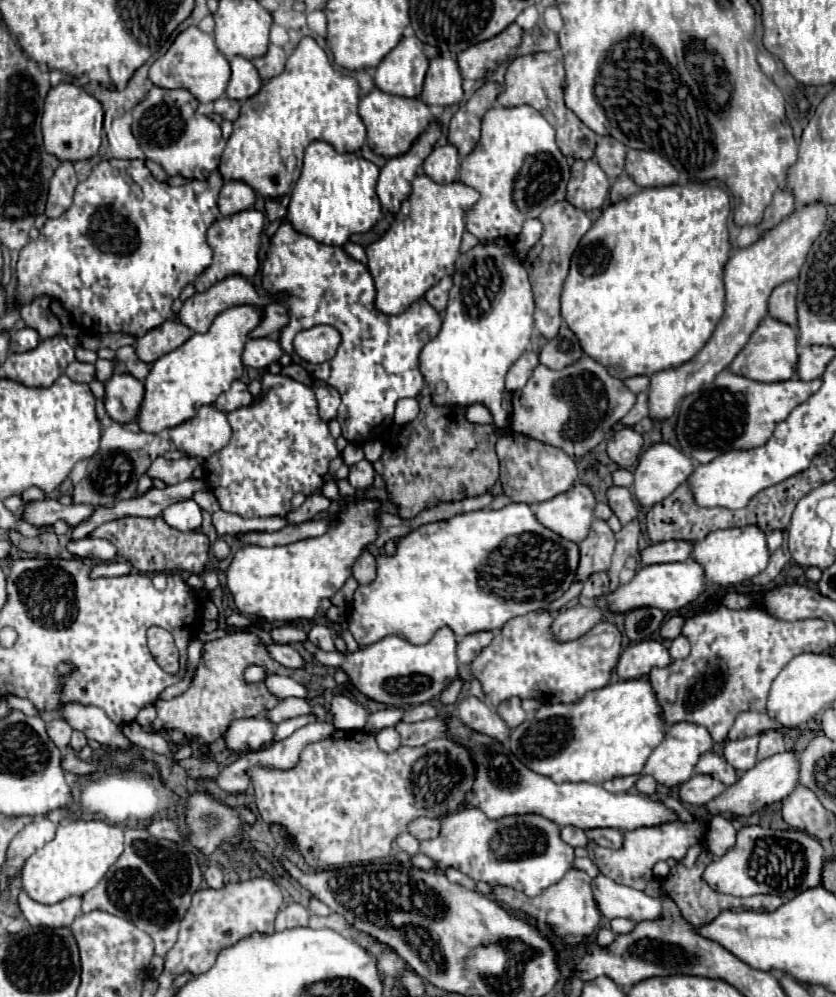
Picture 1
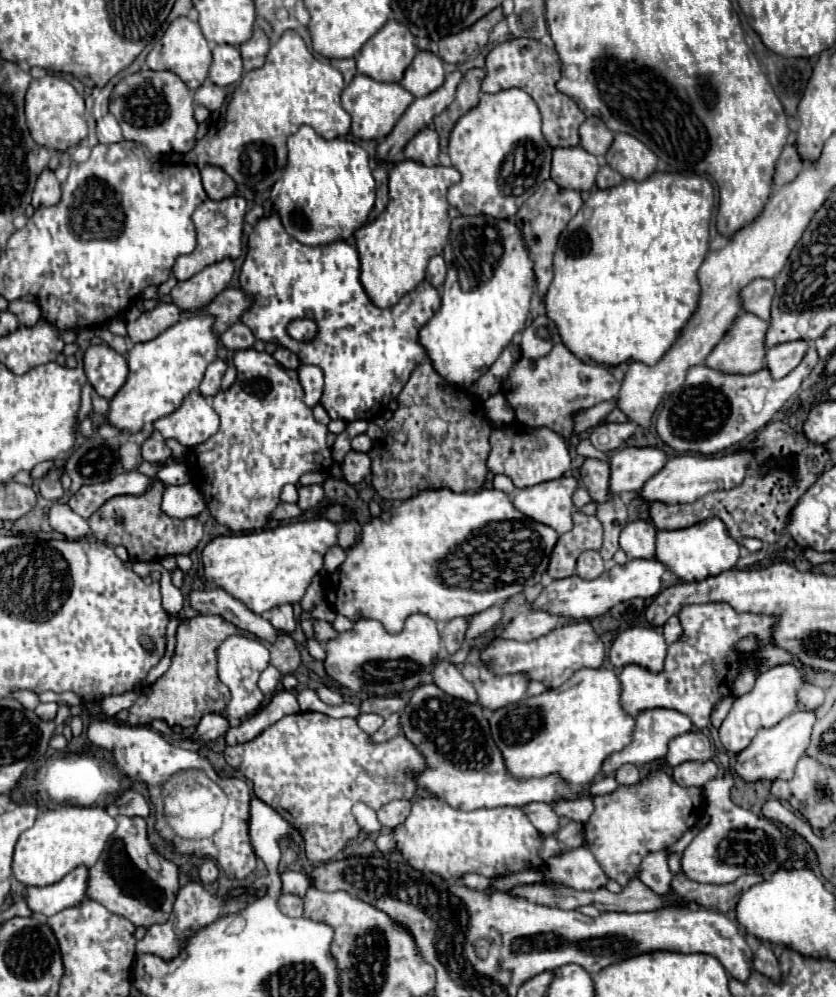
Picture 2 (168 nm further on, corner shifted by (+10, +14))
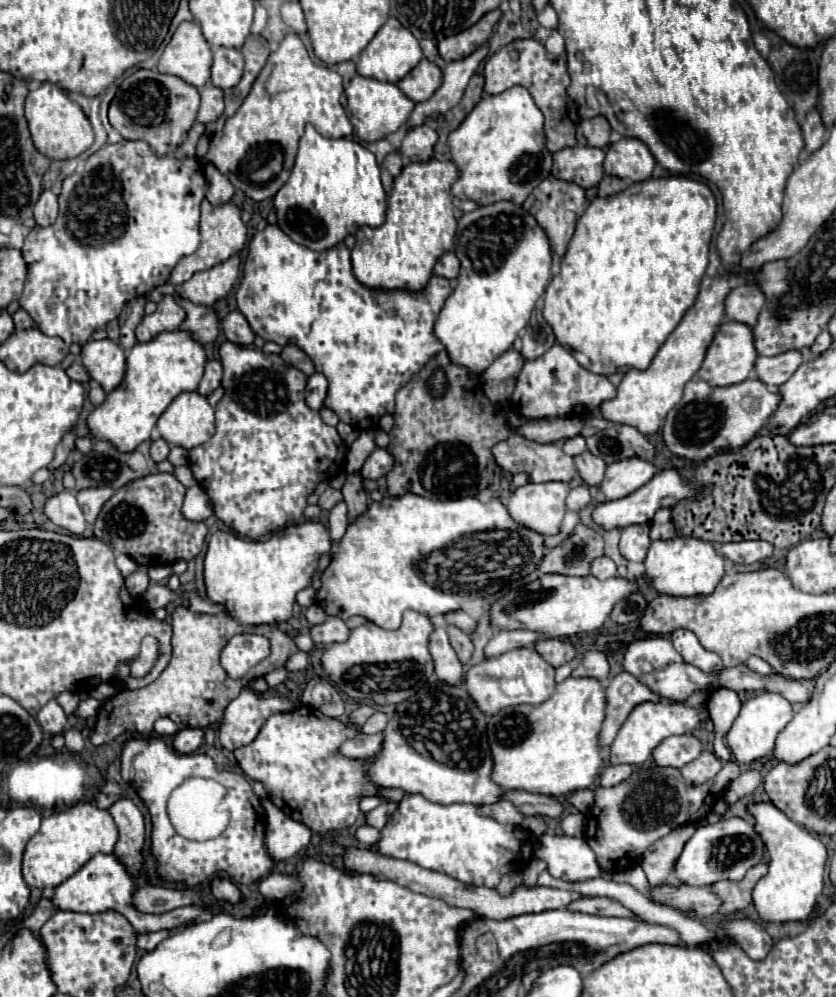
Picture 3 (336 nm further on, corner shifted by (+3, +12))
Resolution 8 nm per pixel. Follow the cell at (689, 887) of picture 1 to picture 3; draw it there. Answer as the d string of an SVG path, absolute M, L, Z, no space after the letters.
M758 863L748 869L742 881L718 881L712 885L712 891L720 895L722 903L722 915L728 915L732 911L746 909L752 903L752 889L758 883L758 879L766 875L766 863Z

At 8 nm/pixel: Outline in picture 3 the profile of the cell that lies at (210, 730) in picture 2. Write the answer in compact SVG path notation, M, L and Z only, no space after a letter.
M184 727L180 729L176 735L174 735L174 741L172 741L172 749L178 751L178 753L194 753L202 747L202 737L204 737L204 731L202 729L190 729L190 727Z

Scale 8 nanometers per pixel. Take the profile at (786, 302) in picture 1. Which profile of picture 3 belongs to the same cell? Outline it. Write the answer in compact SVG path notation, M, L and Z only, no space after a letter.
M738 283L730 289L730 293L724 301L724 313L732 321L746 323L746 325L754 327L764 303L766 303L766 297L756 285Z

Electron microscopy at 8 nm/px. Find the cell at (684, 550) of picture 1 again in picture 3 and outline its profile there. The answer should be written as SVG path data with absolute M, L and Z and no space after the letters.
M642 523L642 525L630 525L622 529L622 537L620 537L620 553L628 559L628 561L644 561L646 559L646 551L650 547L650 525Z

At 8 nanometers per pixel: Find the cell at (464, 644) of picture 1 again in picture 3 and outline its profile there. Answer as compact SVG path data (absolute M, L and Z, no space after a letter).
M448 625L448 635L450 635L450 645L452 645L452 649L456 651L458 659L460 659L462 663L468 663L470 657L472 657L472 651L474 651L470 637L468 637L462 629L458 629L458 627L454 627L454 625Z

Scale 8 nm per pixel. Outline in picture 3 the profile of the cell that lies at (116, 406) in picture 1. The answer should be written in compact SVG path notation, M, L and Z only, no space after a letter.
M90 339L82 345L82 365L90 373L94 381L102 385L106 393L110 393L118 383L122 383L122 375L126 371L126 357L118 343L112 339Z

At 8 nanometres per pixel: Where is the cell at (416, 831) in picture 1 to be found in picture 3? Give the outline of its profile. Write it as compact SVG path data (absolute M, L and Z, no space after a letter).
M390 801L380 803L376 809L372 809L372 811L366 813L366 825L382 829L386 825L388 817L394 813L394 809L396 809L396 803L390 803Z

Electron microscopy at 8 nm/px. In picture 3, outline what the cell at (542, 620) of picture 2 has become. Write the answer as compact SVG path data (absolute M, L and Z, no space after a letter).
M522 629L522 631L498 631L484 647L484 657L490 659L490 657L498 657L506 651L518 649L518 647L534 647L538 637L540 637L538 633L526 631L526 629Z

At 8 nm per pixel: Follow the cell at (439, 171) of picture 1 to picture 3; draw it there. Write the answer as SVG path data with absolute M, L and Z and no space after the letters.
M428 125L410 127L402 139L400 153L410 161L428 161L434 153L436 139L438 139L436 131L430 129Z

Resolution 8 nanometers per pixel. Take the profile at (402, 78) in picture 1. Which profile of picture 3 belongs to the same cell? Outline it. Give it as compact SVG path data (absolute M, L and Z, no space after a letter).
M390 17L380 31L374 35L374 39L366 45L366 49L362 51L358 63L356 63L356 71L362 77L372 77L378 81L386 81L386 83L398 83L410 69L414 69L418 65L418 61L422 59L422 49L418 45L418 39L398 23L398 19Z

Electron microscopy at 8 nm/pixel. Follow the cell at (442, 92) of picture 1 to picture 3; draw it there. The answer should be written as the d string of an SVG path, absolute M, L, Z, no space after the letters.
M422 59L404 79L398 81L398 89L414 103L422 103L432 97L432 93L440 87L440 83L442 71L428 59Z

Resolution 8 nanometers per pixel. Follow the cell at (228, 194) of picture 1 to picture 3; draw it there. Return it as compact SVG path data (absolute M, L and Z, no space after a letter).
M208 163L204 167L204 177L206 177L206 183L208 183L206 199L212 205L222 205L222 203L228 203L232 199L232 195L234 195L232 183L212 163Z

